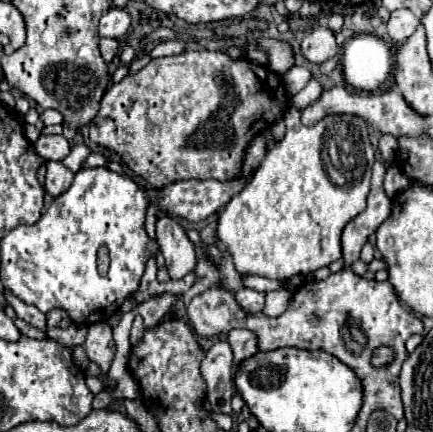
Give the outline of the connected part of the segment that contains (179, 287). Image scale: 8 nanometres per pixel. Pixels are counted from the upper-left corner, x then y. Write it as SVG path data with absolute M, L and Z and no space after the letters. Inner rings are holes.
M148 260L146 264L146 270L144 270L144 276L142 276L142 282L140 282L140 288L136 290L136 294L132 294L130 298L126 298L120 306L120 312L126 314L130 310L134 310L138 304L154 298L154 296L160 296L160 294L174 294L174 296L180 296L184 294L196 280L196 274L188 274L186 276L186 282L158 282L156 280L156 272L158 272L158 266L156 266L156 260Z

